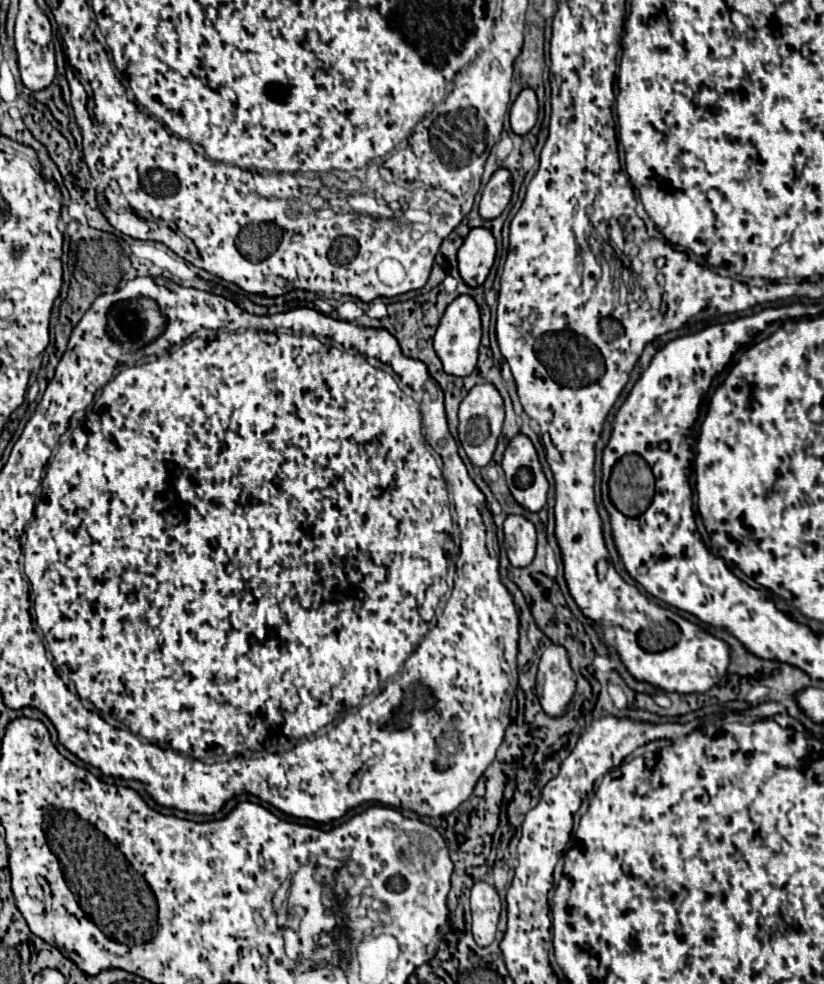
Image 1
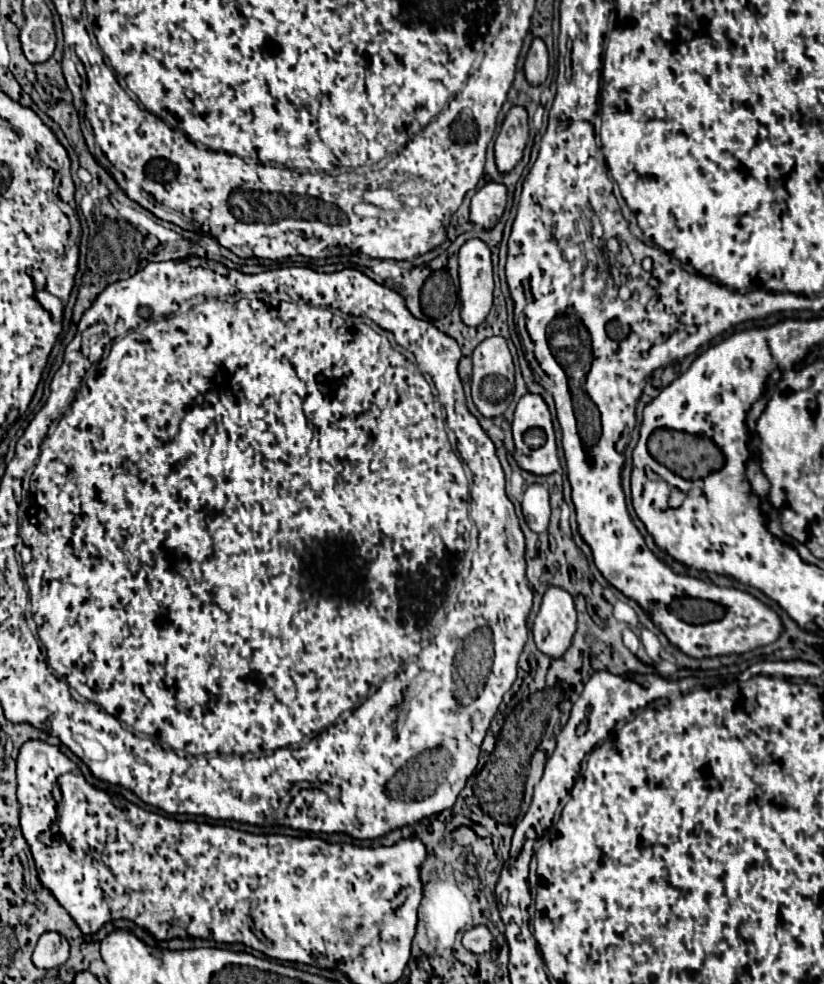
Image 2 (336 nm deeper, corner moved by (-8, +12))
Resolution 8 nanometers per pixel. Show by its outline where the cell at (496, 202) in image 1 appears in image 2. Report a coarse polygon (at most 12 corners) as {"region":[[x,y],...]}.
{"region":[[512,106],[496,138],[496,164],[510,172],[528,140],[528,114]]}

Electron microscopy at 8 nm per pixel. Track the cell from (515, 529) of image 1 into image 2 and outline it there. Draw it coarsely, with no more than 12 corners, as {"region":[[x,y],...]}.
{"region":[[530,484],[522,514],[534,532],[548,528],[550,502],[542,484]]}

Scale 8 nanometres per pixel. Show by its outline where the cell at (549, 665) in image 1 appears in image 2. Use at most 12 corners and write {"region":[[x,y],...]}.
{"region":[[548,586],[532,626],[538,650],[560,658],[574,632],[576,608]]}

